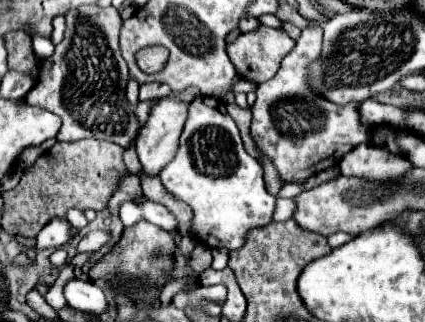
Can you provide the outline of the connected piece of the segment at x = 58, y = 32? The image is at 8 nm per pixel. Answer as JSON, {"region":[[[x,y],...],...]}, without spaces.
{"region":[[[55,16],[53,20],[53,34],[51,34],[51,42],[59,44],[65,36],[65,18],[63,16]]]}

